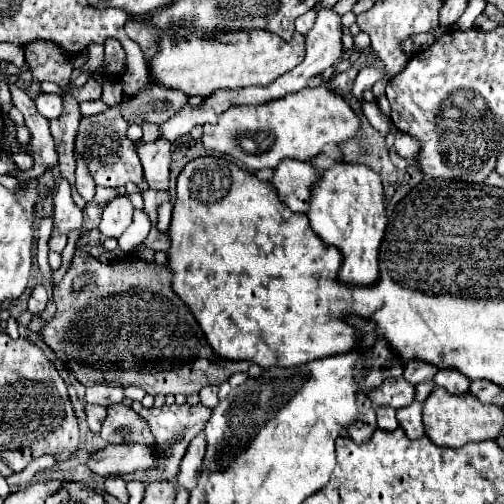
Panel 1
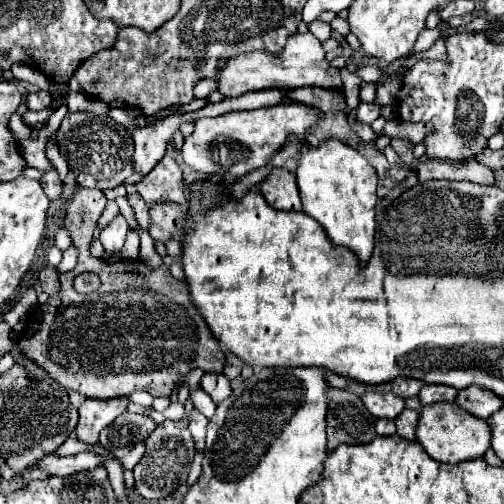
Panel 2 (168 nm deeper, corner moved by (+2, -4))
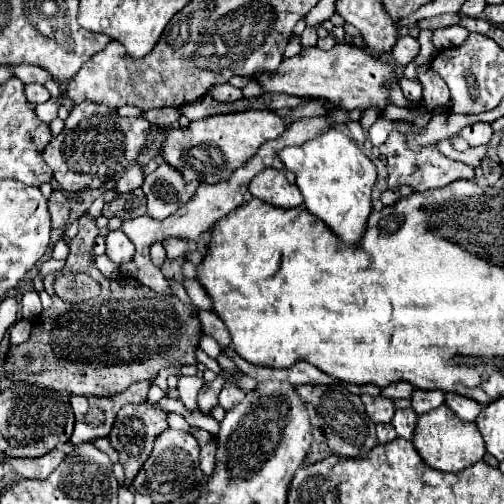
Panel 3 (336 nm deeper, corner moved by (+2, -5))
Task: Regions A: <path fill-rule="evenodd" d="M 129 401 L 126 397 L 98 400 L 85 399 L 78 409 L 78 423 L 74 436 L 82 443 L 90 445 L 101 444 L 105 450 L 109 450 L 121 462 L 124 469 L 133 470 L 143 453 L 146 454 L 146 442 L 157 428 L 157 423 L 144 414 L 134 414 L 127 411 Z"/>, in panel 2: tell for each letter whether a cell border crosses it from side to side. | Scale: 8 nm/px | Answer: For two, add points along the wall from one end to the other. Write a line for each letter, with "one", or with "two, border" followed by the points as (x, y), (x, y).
A: two, border (127, 411), (119, 414), (99, 434), (98, 442)

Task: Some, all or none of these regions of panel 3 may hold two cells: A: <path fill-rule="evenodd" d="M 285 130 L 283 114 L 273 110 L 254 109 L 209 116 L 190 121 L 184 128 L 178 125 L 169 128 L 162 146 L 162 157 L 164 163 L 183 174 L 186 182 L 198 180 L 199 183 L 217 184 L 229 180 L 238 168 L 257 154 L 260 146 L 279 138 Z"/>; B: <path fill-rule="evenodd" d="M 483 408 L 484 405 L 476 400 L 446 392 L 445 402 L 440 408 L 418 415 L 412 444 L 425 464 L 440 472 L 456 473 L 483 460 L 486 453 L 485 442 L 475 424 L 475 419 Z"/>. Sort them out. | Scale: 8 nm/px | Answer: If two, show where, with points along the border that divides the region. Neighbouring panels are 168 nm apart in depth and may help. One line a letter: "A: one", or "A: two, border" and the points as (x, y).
A: one
B: two, border (444, 403), (462, 419), (474, 422)

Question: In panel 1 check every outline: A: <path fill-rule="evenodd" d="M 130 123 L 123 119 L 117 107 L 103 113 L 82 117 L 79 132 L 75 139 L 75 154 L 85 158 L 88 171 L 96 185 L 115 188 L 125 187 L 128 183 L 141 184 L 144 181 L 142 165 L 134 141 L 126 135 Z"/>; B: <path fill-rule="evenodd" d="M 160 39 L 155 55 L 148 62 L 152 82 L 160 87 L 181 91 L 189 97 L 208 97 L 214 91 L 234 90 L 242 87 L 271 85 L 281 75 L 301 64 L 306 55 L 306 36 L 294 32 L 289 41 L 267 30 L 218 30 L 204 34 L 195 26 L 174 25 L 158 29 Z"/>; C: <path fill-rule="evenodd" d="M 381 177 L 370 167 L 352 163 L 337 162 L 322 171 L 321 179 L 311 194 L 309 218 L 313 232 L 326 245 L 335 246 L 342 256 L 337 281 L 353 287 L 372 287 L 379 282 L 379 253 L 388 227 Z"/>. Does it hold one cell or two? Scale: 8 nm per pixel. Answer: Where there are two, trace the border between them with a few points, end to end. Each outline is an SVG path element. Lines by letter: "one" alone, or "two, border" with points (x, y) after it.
A: one
B: one
C: one

